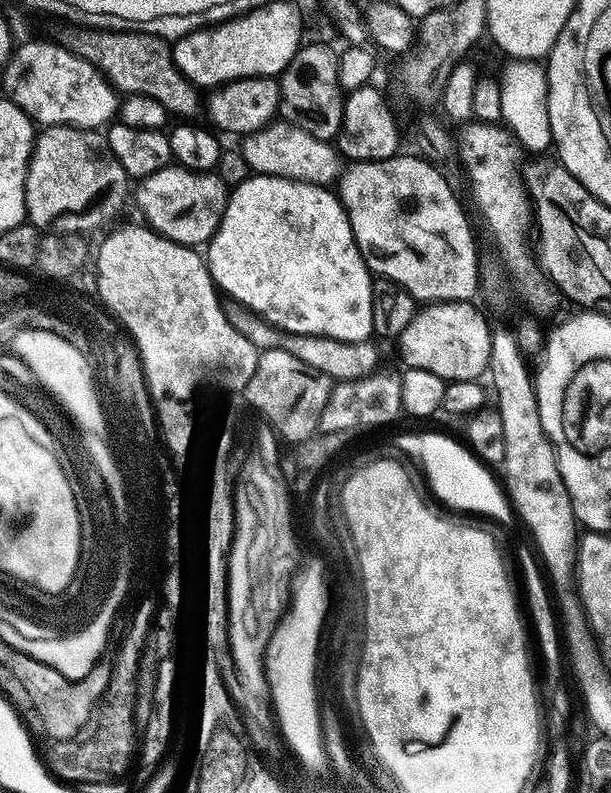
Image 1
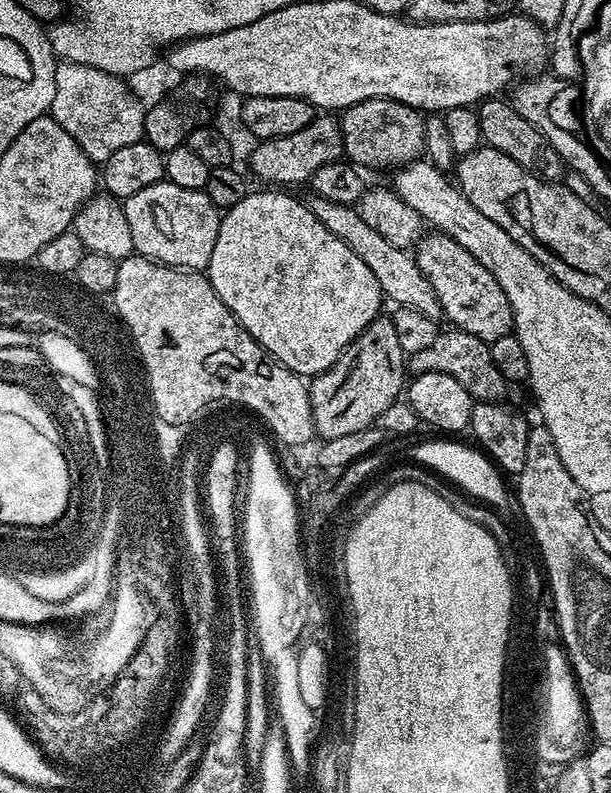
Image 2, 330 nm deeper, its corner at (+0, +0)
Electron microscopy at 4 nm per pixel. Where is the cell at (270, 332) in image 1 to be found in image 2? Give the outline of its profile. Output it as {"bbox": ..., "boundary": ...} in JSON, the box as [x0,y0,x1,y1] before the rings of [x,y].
{"bbox":[406,330,506,404],"boundary":[[[459,330],[441,331],[440,336],[434,338],[434,346],[418,350],[407,357],[406,368],[412,376],[421,376],[427,372],[450,374],[450,378],[458,378],[458,382],[462,382],[462,386],[476,402],[495,404],[505,399],[506,381],[492,357],[489,341],[474,338],[474,334]]]}

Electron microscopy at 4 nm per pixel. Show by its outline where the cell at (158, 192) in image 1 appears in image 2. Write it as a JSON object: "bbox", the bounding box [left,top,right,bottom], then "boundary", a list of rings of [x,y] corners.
{"bbox":[122,178,222,269],"boundary":[[[165,178],[154,186],[146,186],[146,190],[138,190],[138,194],[123,201],[122,207],[139,255],[168,268],[207,269],[210,254],[214,254],[214,242],[218,242],[222,212],[203,190],[185,190]]]}

